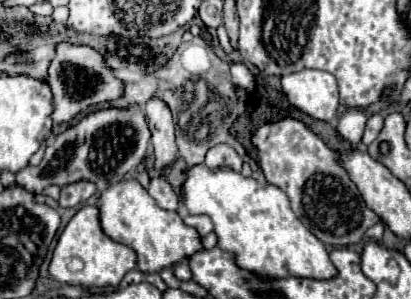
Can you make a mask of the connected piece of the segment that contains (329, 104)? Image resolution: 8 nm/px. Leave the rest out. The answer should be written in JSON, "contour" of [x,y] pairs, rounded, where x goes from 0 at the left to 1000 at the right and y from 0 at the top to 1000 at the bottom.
{"contour":[[[730,234],[686,254],[686,301],[710,355],[769,401],[808,408],[822,388],[822,288],[803,241]]]}

